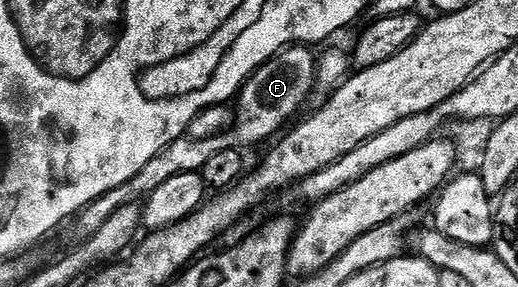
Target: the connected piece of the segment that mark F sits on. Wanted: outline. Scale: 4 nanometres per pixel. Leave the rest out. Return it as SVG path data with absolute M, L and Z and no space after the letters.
M295 44L286 46L275 58L269 58L239 90L236 99L238 110L236 106L232 114L232 125L225 132L208 140L192 140L188 136L176 139L168 144L168 148L164 148L164 152L160 152L160 156L152 156L152 160L148 160L148 164L144 164L144 168L140 168L140 172L132 176L132 180L128 180L128 184L120 184L120 188L109 190L107 194L88 204L76 218L78 238L91 238L93 234L100 232L104 224L108 224L108 216L112 216L116 208L124 208L145 199L147 194L156 192L160 184L172 180L172 176L180 176L184 172L201 172L204 164L208 164L209 158L216 156L216 152L258 146L261 142L269 143L275 136L281 135L303 113L302 105L309 103L314 93L318 64L316 54L310 50L313 49L309 45Z

